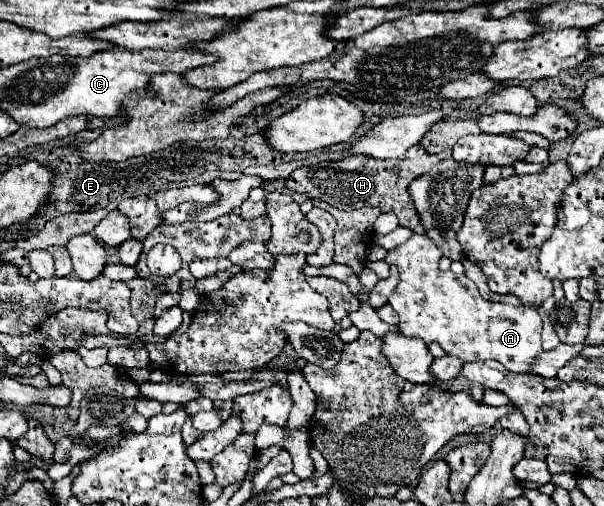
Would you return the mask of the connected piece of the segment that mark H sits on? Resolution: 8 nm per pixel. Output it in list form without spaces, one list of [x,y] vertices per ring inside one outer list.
[[[416,145],[406,151],[406,155],[398,161],[392,159],[374,159],[374,157],[346,157],[340,161],[322,161],[310,167],[296,169],[288,179],[286,187],[302,193],[310,199],[322,199],[342,211],[348,209],[360,209],[360,207],[378,207],[382,213],[394,213],[400,221],[400,227],[412,229],[414,233],[424,233],[424,227],[420,223],[420,217],[416,213],[416,207],[412,205],[412,199],[408,195],[408,185],[428,173],[434,165],[442,159],[448,159],[452,153],[444,151],[438,155],[430,155],[424,151],[422,145]]]

